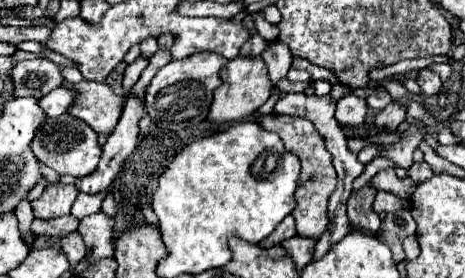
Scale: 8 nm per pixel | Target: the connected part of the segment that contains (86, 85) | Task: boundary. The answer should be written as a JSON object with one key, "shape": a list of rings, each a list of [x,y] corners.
{"shape":[[[82,81],[82,83],[64,83],[78,91],[78,101],[70,107],[70,113],[86,121],[96,133],[110,135],[122,115],[124,97],[116,95],[108,85]]]}

